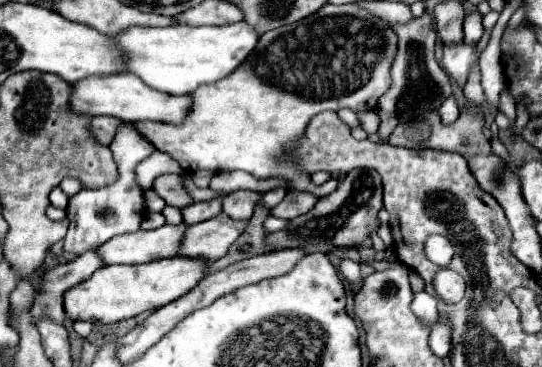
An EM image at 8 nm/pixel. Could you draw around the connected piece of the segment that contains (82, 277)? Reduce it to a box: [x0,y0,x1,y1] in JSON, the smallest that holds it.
[30,251,104,323]

